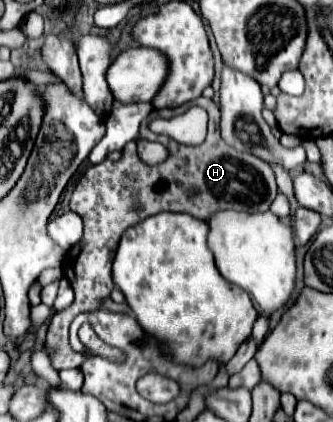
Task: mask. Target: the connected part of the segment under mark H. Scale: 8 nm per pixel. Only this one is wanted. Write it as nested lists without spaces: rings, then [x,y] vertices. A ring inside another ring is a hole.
[[[196,98],[188,104],[182,104],[178,108],[166,108],[166,110],[152,110],[152,114],[142,122],[142,138],[144,140],[156,140],[166,146],[168,158],[156,166],[150,166],[142,162],[136,150],[136,142],[128,142],[122,150],[122,160],[104,160],[96,166],[90,166],[86,174],[78,180],[72,198],[70,208],[72,212],[80,214],[84,218],[86,234],[82,242],[74,248],[74,266],[64,266],[68,272],[70,286],[74,290],[74,302],[62,310],[56,312],[50,320],[48,334],[44,340],[44,348],[48,350],[48,358],[56,370],[62,368],[80,368],[82,362],[88,358],[88,354],[74,352],[68,346],[68,328],[72,320],[80,312],[90,310],[102,310],[102,302],[110,298],[112,290],[116,288],[112,280],[112,262],[116,256],[116,248],[120,244],[120,236],[134,224],[146,220],[148,216],[154,216],[158,212],[186,212],[200,220],[210,220],[220,210],[238,210],[238,212],[266,212],[270,210],[270,204],[276,198],[276,178],[268,162],[262,158],[250,154],[250,152],[238,152],[232,146],[228,146],[220,136],[220,108],[208,100],[208,98]],[[192,106],[202,106],[208,112],[208,136],[198,146],[184,146],[172,140],[170,136],[158,136],[154,134],[148,124],[154,118],[172,118],[182,112],[186,112]]]

